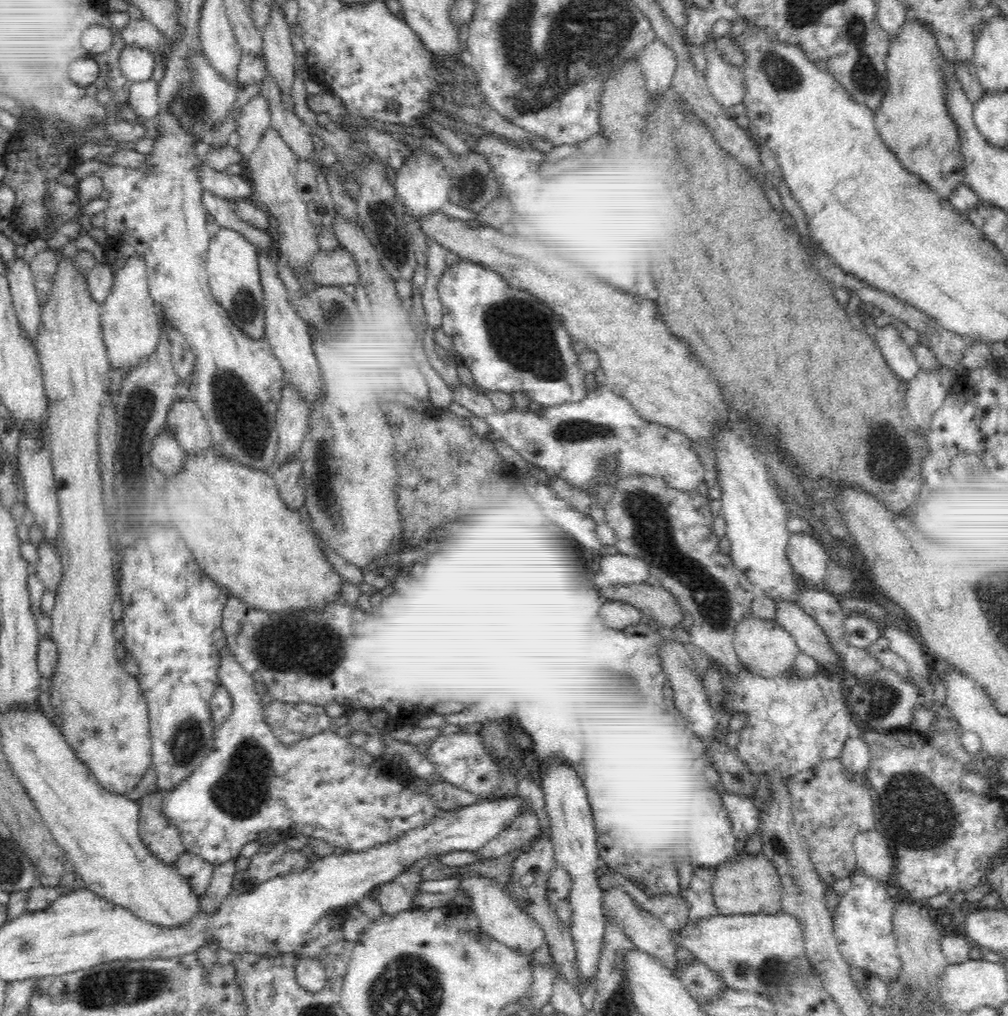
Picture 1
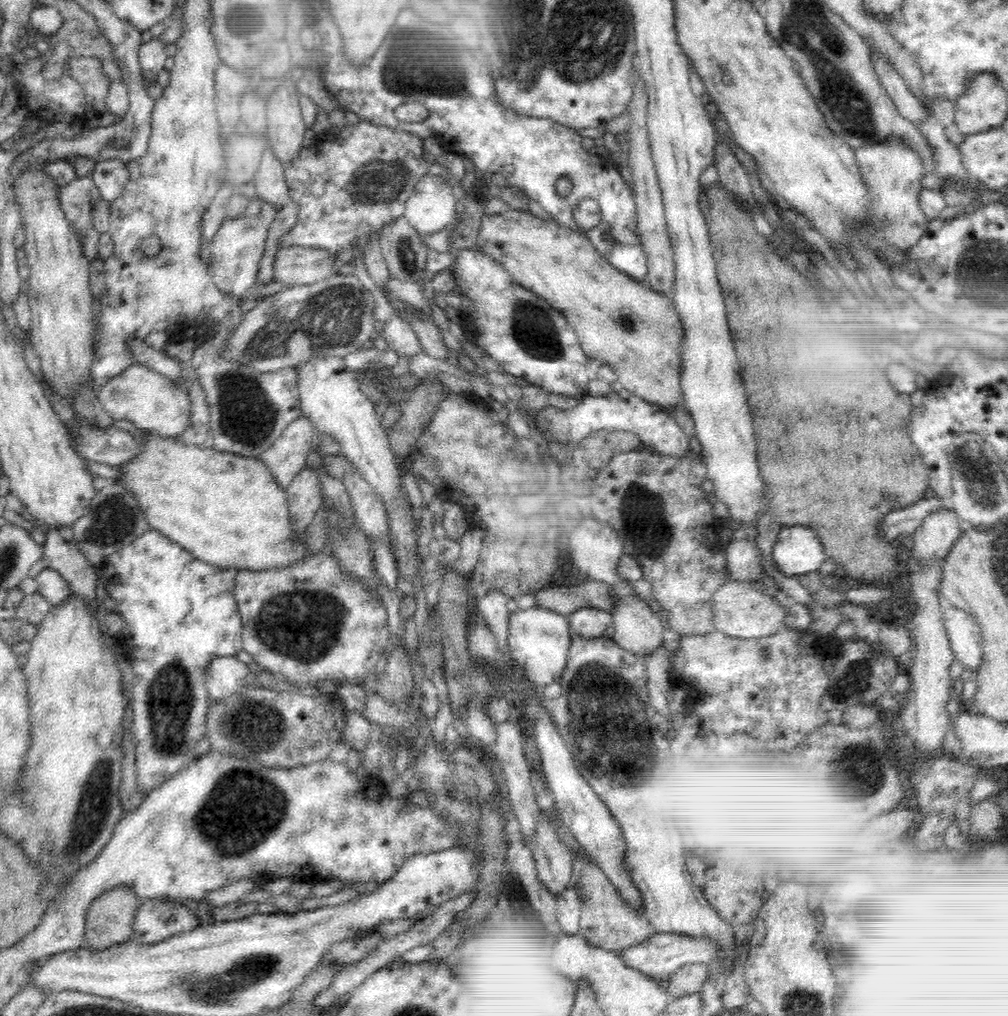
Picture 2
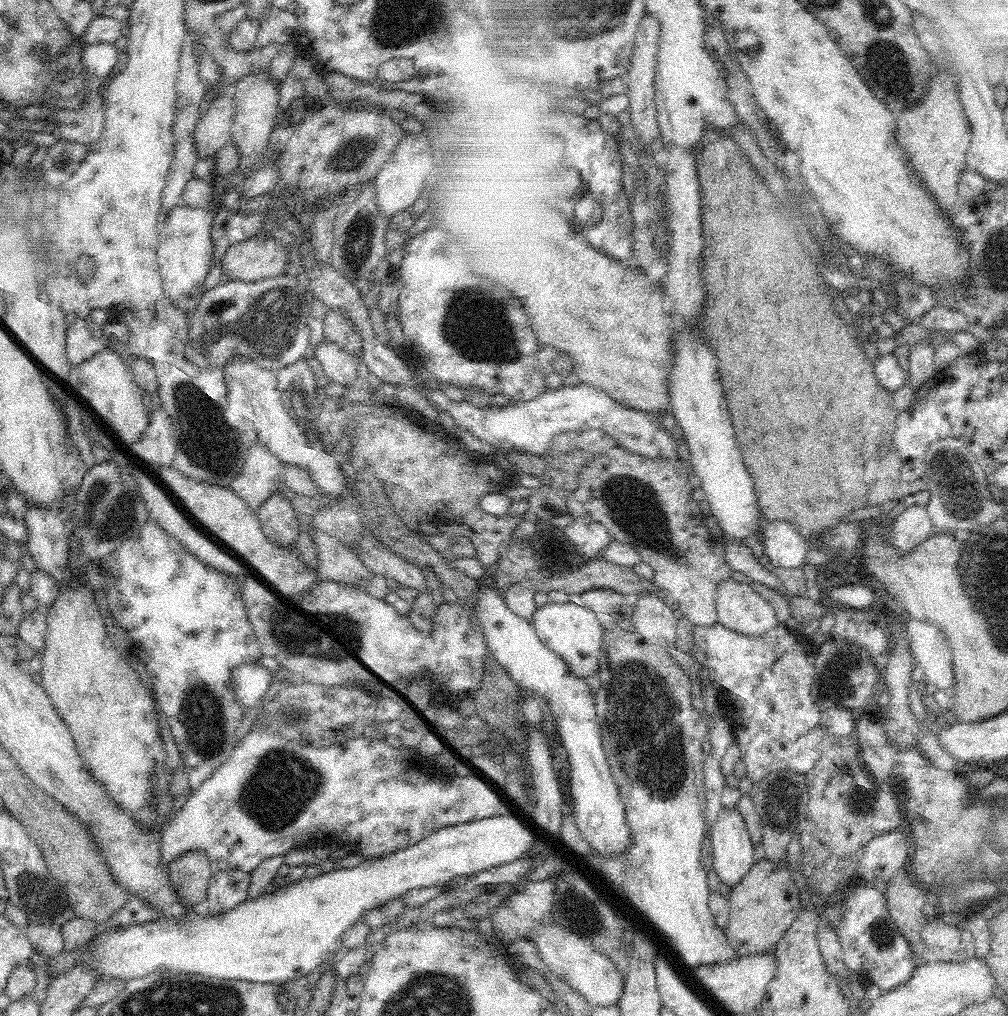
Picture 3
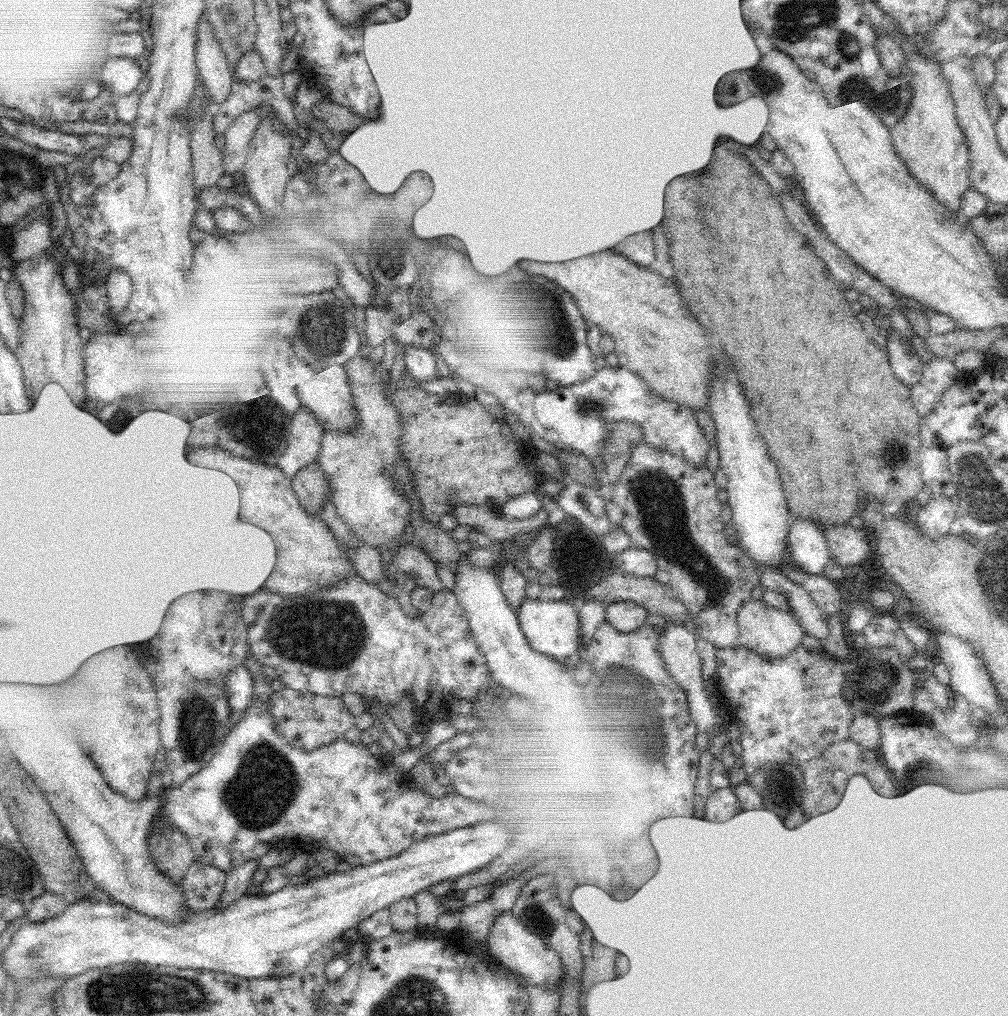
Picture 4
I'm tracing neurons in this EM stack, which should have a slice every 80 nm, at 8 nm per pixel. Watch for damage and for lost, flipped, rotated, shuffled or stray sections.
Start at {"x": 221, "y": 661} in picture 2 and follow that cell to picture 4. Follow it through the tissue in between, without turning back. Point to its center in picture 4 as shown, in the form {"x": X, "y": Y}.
{"x": 240, "y": 686}

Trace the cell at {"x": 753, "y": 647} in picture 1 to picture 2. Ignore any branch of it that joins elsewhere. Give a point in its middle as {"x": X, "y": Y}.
{"x": 743, "y": 609}

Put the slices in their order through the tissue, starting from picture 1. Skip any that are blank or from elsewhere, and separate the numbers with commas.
1, 4, 3, 2

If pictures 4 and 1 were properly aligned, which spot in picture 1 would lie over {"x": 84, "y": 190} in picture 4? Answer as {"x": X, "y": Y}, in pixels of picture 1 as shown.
{"x": 104, "y": 172}

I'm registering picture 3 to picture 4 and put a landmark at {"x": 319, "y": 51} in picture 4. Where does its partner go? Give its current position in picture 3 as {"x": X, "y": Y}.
{"x": 312, "y": 19}

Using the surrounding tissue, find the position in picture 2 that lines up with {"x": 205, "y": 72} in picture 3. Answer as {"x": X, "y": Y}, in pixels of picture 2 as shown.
{"x": 239, "y": 102}

